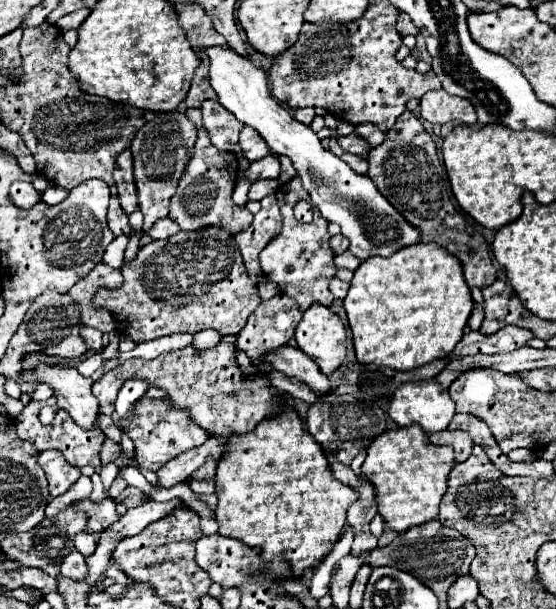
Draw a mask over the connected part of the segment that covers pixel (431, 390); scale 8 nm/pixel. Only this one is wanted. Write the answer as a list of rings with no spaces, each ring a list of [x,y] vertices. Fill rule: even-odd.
[[[436,379],[400,385],[390,401],[388,415],[398,425],[420,423],[426,433],[444,431],[454,417],[454,401]]]

